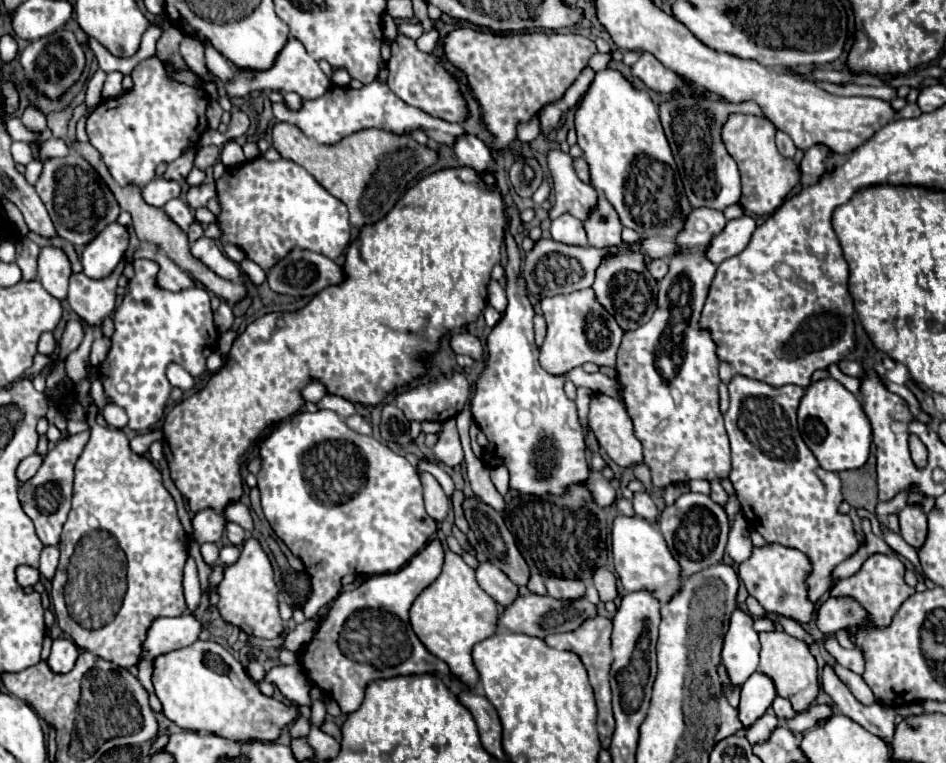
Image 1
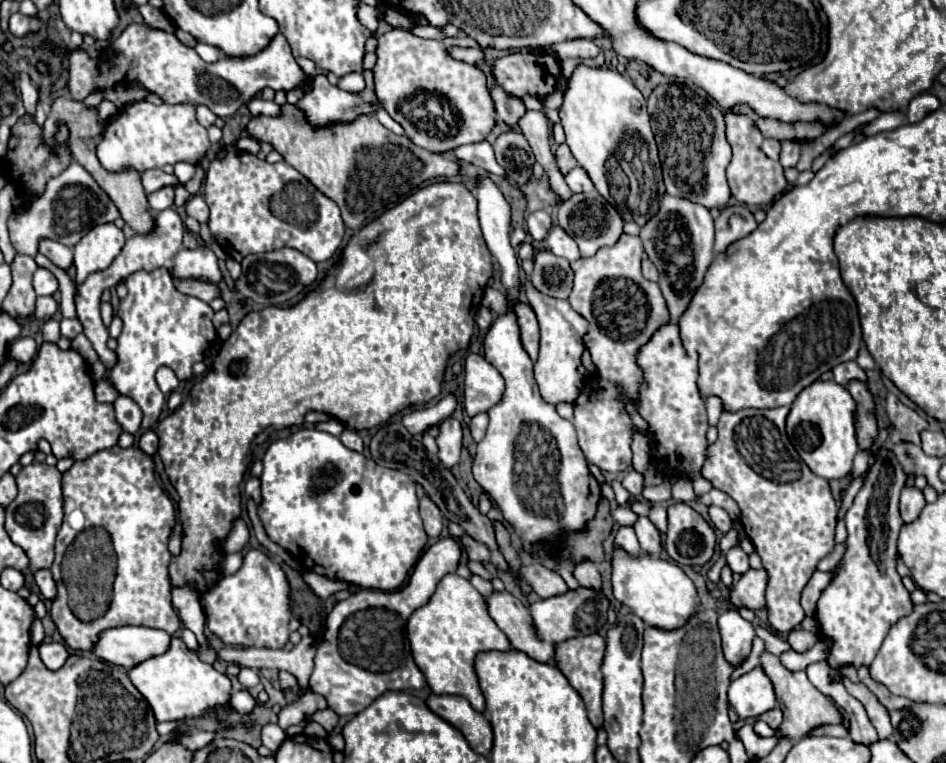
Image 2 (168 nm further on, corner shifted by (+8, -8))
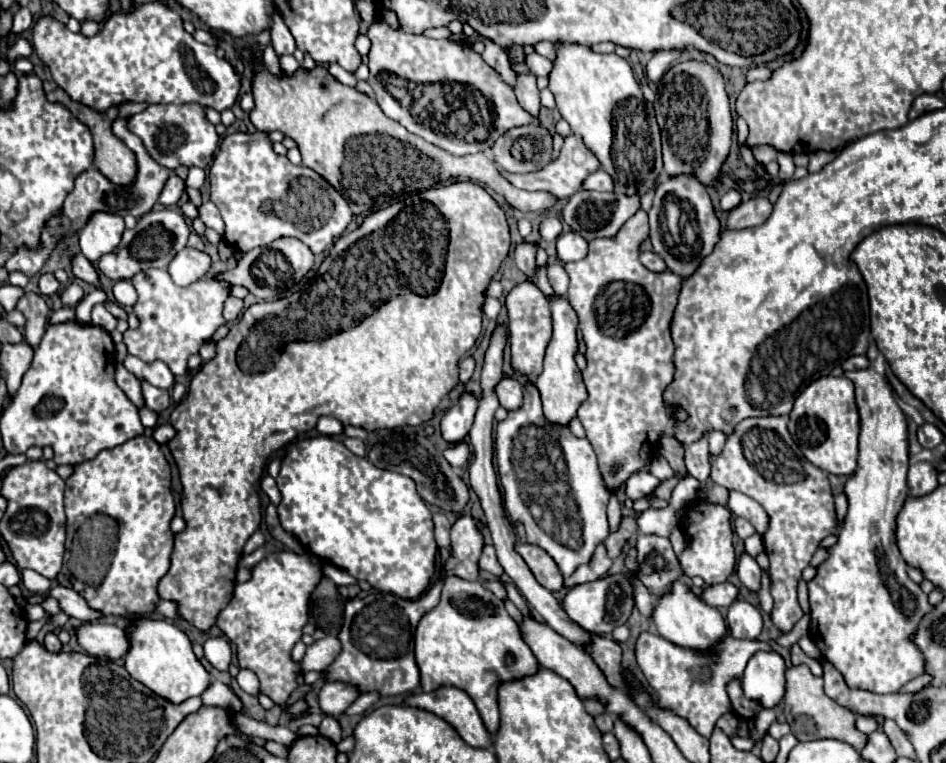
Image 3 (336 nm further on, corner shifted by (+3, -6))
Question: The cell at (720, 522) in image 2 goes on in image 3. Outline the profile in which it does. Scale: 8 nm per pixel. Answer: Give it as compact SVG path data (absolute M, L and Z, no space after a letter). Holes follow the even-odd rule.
M733 518L733 530L735 530L735 534L737 534L739 538L743 538L743 540L755 532L753 526L751 526L745 518Z

